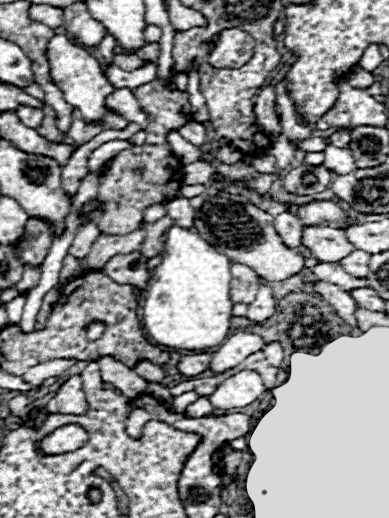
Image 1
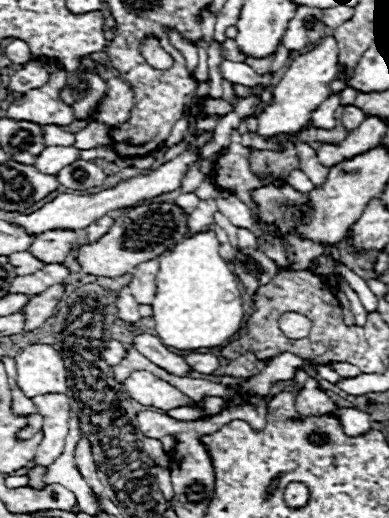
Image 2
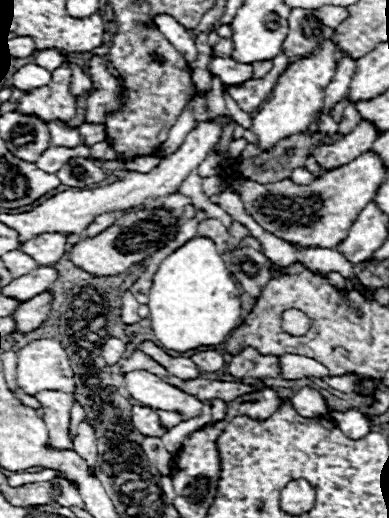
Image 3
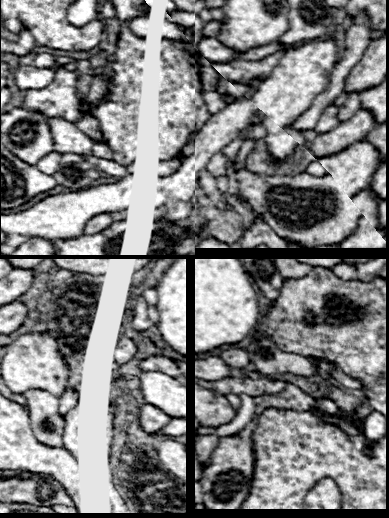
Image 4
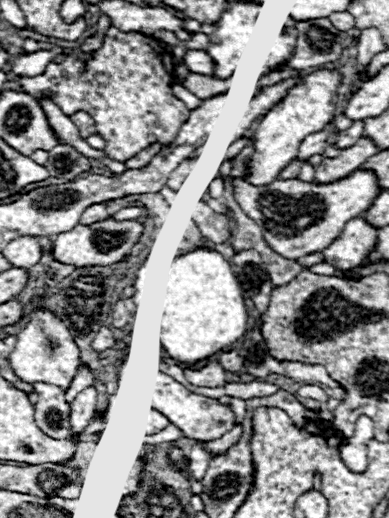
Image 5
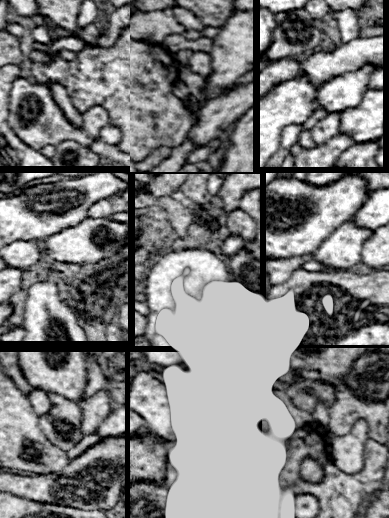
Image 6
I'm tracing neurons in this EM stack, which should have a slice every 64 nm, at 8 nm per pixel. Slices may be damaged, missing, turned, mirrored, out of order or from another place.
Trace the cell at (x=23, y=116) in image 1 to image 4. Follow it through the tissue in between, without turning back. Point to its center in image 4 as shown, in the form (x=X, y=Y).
(x=353, y=105)

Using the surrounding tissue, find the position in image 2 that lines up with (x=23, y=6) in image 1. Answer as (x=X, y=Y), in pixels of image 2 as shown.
(x=365, y=6)

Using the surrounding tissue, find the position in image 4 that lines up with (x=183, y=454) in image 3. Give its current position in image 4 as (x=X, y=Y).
(x=208, y=453)

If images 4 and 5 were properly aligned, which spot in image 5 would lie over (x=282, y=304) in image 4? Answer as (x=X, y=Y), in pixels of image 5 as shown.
(x=273, y=308)

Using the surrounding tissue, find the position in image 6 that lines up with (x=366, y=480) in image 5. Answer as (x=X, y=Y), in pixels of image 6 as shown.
(x=360, y=479)

